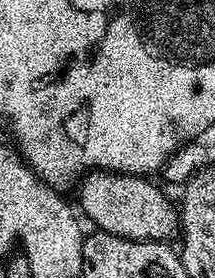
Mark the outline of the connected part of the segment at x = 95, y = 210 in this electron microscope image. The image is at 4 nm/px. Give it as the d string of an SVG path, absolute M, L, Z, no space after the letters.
M92 170L84 173L78 183L79 206L82 217L96 222L98 229L104 234L112 234L118 238L128 238L134 242L167 242L178 235L181 230L181 210L167 199L167 194L159 186L151 183L152 179L137 174L112 174L110 170Z

